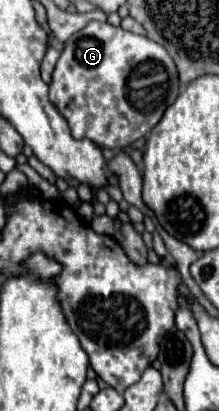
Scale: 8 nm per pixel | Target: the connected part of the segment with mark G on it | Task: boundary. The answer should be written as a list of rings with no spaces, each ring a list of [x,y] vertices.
[[[91,21],[79,33],[73,33],[67,39],[49,83],[49,99],[65,117],[75,139],[89,139],[99,147],[119,151],[137,141],[141,131],[145,137],[161,121],[165,109],[179,95],[179,89],[181,85],[177,79],[175,63],[159,43],[109,23]]]

